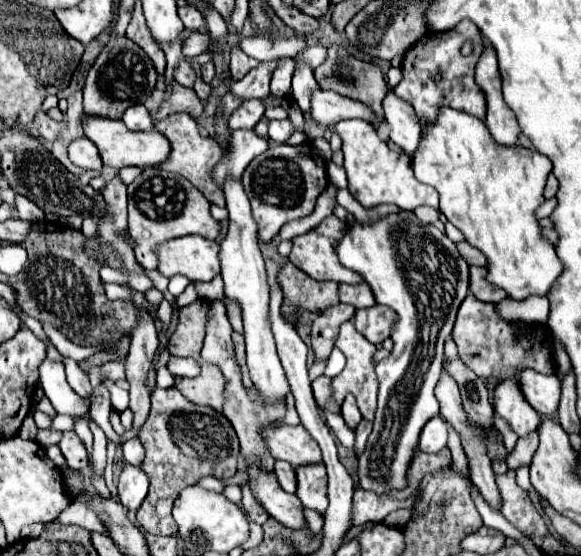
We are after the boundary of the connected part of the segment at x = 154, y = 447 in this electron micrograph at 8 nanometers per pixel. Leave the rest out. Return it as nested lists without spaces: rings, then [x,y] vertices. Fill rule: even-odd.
[[[175,387],[153,391],[149,419],[139,433],[139,441],[145,447],[141,469],[151,481],[147,497],[137,511],[137,521],[151,535],[173,536],[178,532],[178,526],[171,517],[171,509],[185,487],[195,485],[205,475],[233,477],[237,471],[239,441],[231,429],[231,423],[221,413],[217,415],[215,409],[191,403]],[[185,453],[193,453],[193,457]]]

